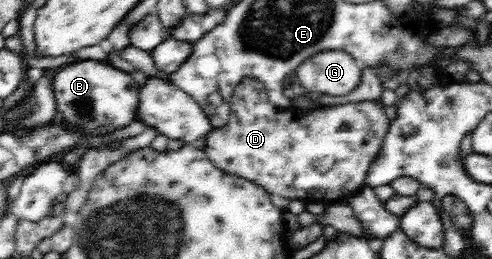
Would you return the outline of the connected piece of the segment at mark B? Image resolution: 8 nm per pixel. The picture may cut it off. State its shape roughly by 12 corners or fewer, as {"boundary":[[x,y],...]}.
{"boundary":[[98,60],[58,68],[58,122],[84,141],[139,120],[140,84]]}

